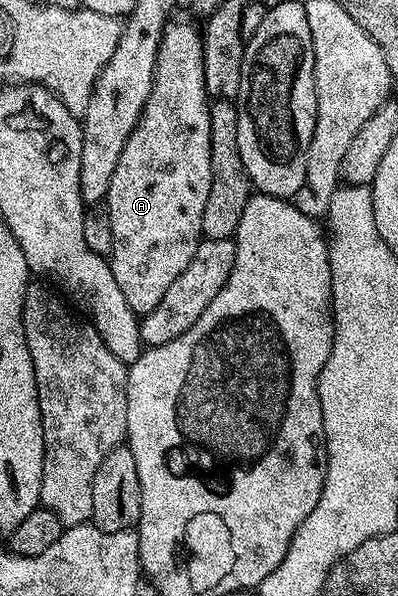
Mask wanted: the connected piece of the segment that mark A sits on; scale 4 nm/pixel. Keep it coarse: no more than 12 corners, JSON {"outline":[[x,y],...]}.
{"outline":[[168,23],[105,207],[142,318],[205,239],[203,33]]}

